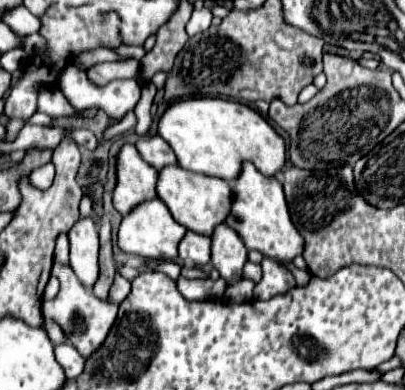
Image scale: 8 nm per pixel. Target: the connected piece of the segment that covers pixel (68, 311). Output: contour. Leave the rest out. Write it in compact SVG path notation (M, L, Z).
M55 263L51 275L61 281L61 289L59 289L59 295L53 301L41 305L43 317L55 319L59 323L59 327L65 331L67 339L79 349L79 353L83 357L91 357L103 345L103 341L107 339L107 335L109 335L109 331L111 331L111 327L115 323L117 305L115 303L107 303L107 301L99 301L97 297L93 297L91 291L83 289L83 285L73 275L69 265Z

